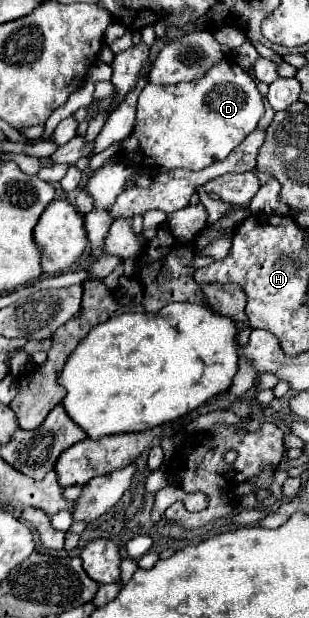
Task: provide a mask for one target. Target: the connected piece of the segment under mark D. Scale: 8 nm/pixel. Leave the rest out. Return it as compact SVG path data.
M223 59L205 75L205 79L193 81L193 83L179 83L179 85L155 85L147 83L143 91L139 93L137 101L137 115L135 115L135 127L129 137L121 141L121 153L135 161L135 153L143 155L149 165L163 167L163 169L203 169L215 161L223 161L259 123L263 117L263 97L259 95L255 81L237 65L237 61Z

